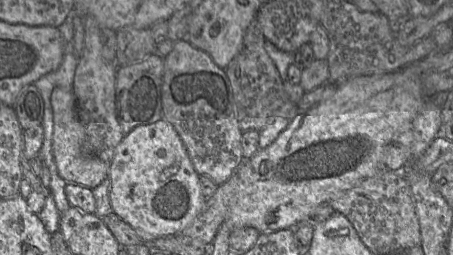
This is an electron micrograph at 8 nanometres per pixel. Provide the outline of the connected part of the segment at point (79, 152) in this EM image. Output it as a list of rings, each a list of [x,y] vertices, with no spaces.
[[[55,87],[50,101],[53,111],[52,153],[58,174],[67,183],[79,184],[93,190],[108,177],[109,163],[85,149],[85,129],[78,117],[76,97],[72,89]]]

